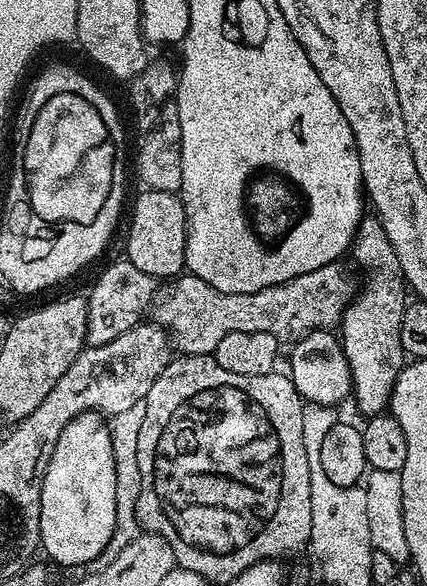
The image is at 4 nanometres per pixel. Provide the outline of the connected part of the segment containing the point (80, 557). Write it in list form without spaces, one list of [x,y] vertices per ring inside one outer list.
[[[89,409],[81,411],[79,415],[75,415],[69,421],[66,429],[62,429],[58,441],[52,446],[50,457],[42,468],[40,477],[40,547],[54,562],[61,563],[64,567],[76,567],[76,569],[80,569],[83,568],[84,564],[94,561],[98,557],[98,553],[102,553],[102,549],[106,549],[106,545],[110,541],[110,533],[114,533],[114,529],[116,528],[116,502],[114,501],[116,462],[114,461],[114,445],[112,444],[108,425],[109,420],[99,410]]]

